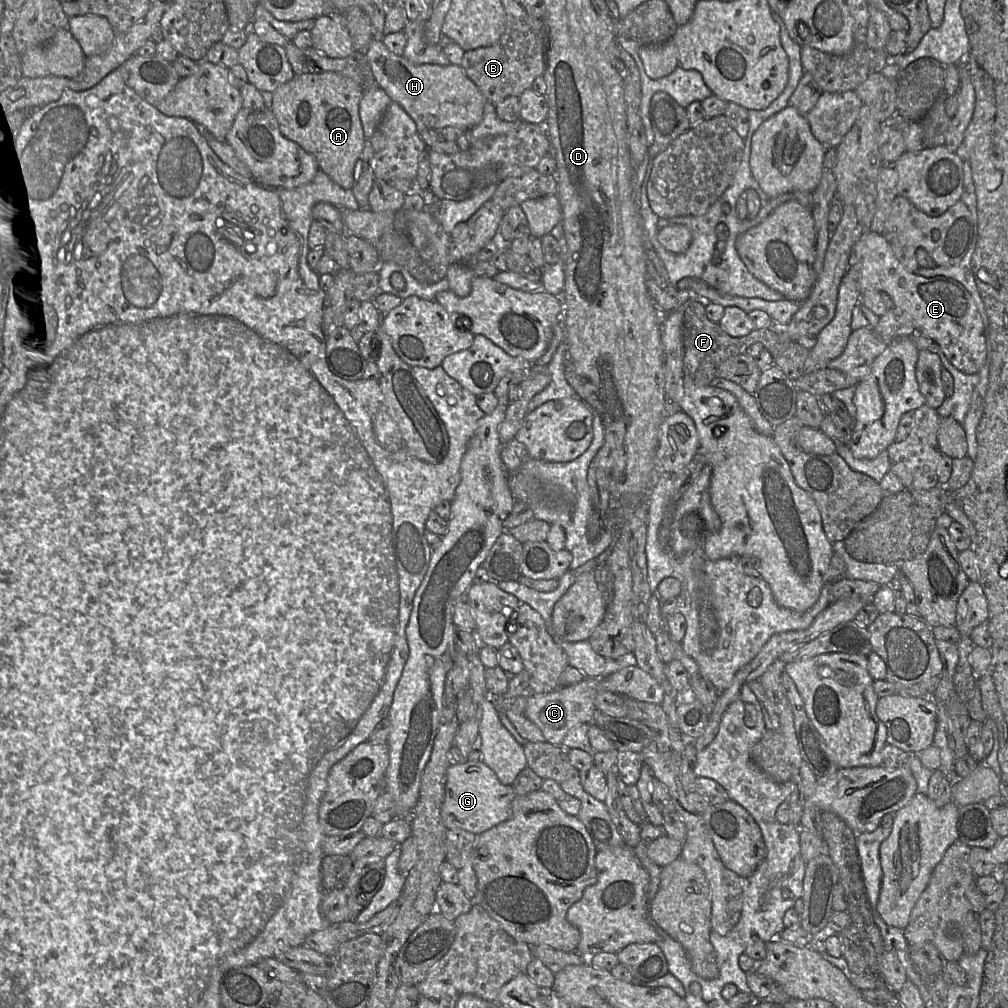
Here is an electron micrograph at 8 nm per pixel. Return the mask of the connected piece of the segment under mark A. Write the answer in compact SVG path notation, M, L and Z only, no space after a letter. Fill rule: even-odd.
M335 72L295 75L272 92L271 112L281 133L316 159L319 170L344 189L351 189L365 136L359 118L363 91L352 79Z

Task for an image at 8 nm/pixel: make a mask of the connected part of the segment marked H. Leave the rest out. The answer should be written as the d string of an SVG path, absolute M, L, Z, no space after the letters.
M373 39L365 55L379 87L407 112L417 129L451 126L468 130L481 122L487 100L460 65L414 64L391 53L381 39Z

